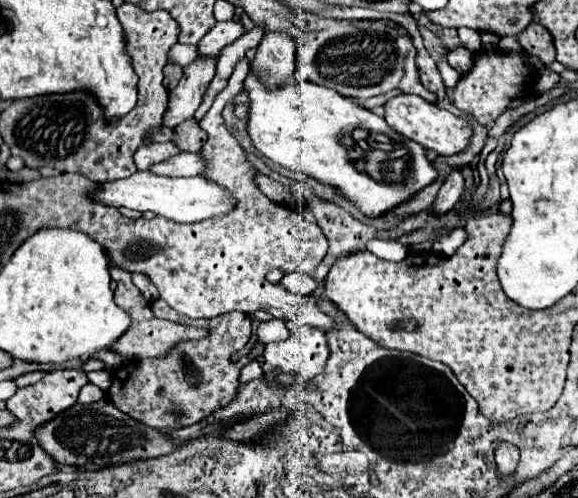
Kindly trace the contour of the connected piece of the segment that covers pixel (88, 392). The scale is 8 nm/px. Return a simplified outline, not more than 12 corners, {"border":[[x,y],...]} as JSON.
{"border":[[85,384],[79,402],[89,404],[103,398],[103,392],[93,384]]}

